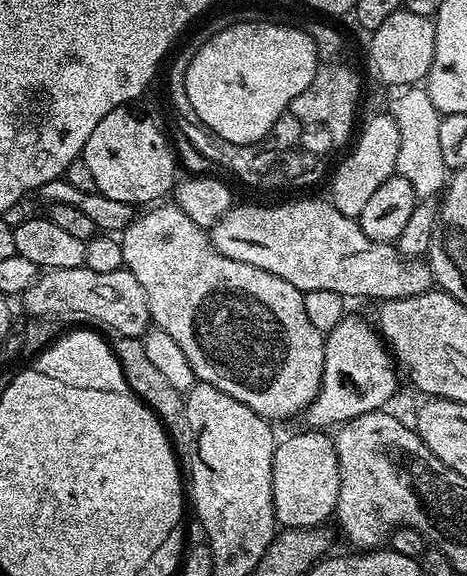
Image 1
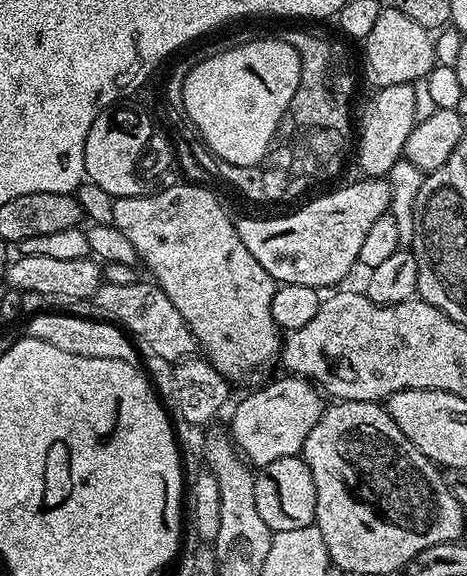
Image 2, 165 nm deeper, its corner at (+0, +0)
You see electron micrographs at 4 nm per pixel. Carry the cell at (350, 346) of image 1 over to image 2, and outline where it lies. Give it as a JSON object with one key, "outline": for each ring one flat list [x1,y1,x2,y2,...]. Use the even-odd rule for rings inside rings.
{"outline":[[284,374,281,380,274,380,249,391,252,393,232,412,230,439,240,456,252,466,269,464,277,458,300,456,306,434,314,430,326,407,325,397,311,380,295,374]]}

